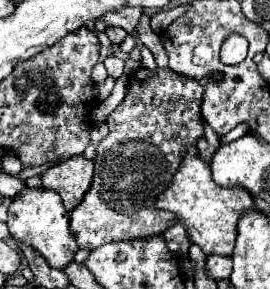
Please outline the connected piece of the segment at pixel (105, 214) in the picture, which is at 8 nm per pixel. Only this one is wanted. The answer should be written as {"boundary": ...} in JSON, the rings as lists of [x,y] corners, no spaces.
{"boundary":[[[139,68],[129,78],[125,100],[107,116],[109,136],[101,140],[95,154],[95,176],[83,204],[69,212],[69,228],[77,244],[95,250],[117,240],[155,236],[177,224],[177,218],[155,208],[155,200],[171,184],[181,164],[181,152],[203,136],[201,98],[203,86],[197,80],[175,74],[169,68],[151,72]]]}

